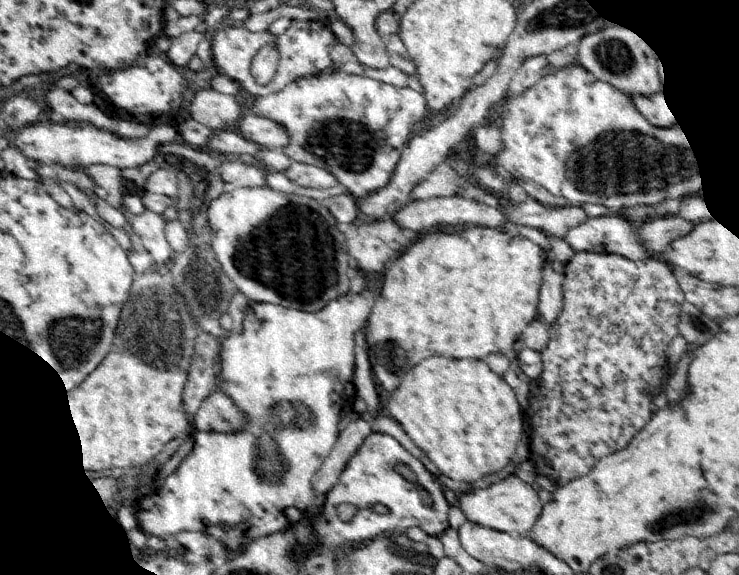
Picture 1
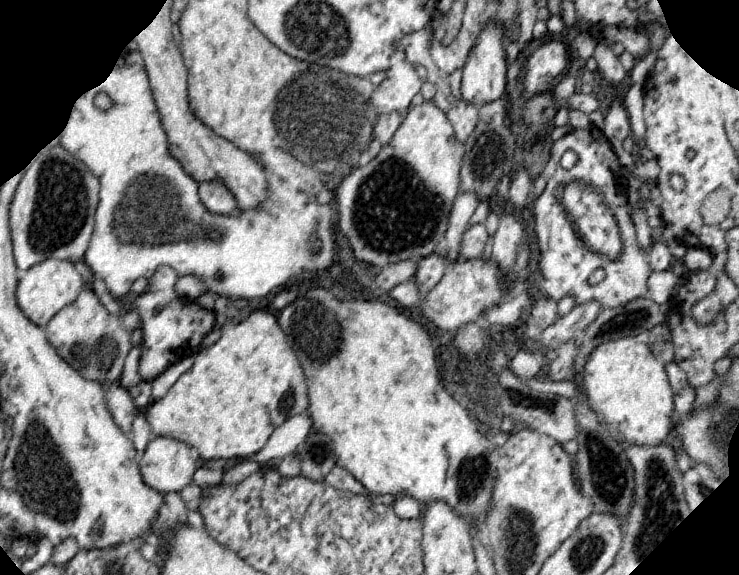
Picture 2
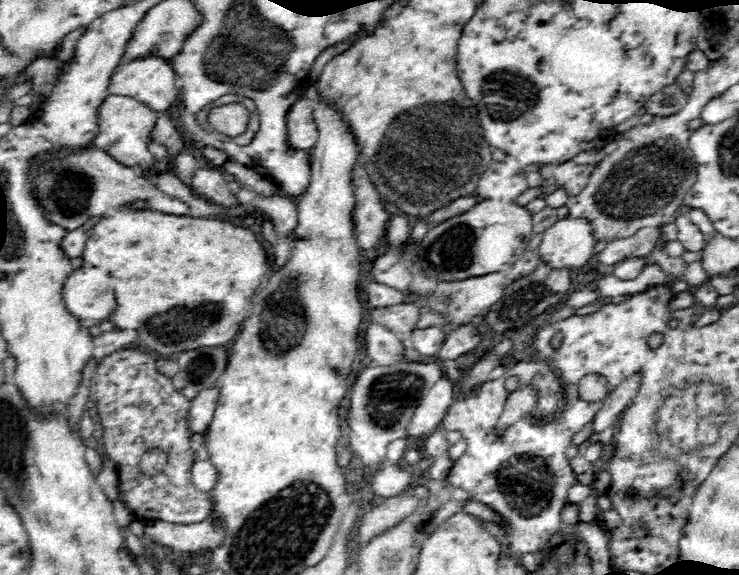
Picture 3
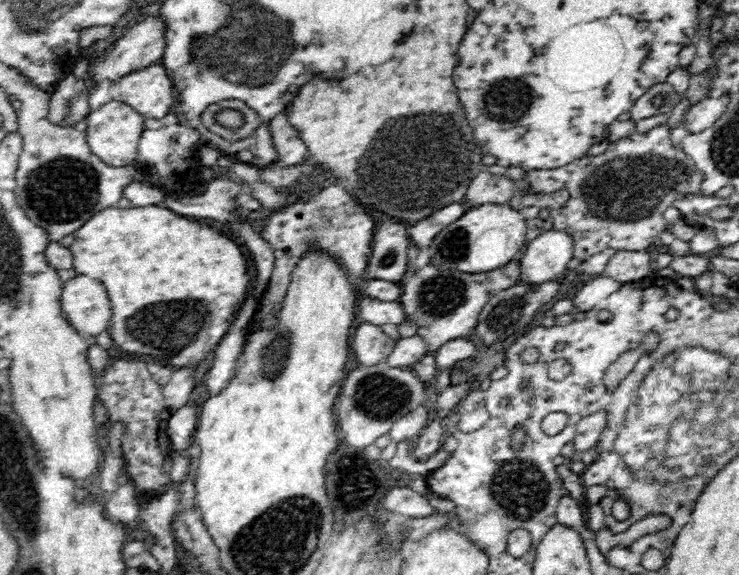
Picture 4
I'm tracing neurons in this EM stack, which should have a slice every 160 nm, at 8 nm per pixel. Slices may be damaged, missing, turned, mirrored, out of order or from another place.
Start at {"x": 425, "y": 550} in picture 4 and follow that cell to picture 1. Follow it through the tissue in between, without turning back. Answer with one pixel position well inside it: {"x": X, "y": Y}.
{"x": 450, "y": 35}

